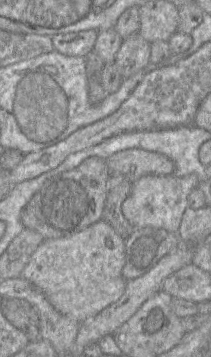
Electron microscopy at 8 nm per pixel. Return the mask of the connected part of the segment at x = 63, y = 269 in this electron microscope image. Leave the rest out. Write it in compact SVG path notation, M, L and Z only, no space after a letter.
M104 219L68 236L45 239L33 252L21 276L40 290L61 314L83 323L116 302L124 293L127 280L122 275L125 264L125 240Z

